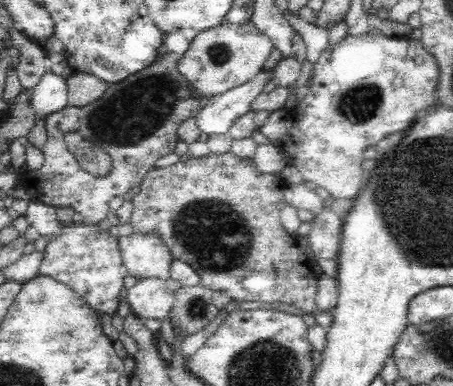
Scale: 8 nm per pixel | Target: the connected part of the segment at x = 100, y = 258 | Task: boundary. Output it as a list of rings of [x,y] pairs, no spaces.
[[[29,201],[24,213],[28,223],[40,233],[40,236],[53,237],[46,247],[46,255],[38,274],[53,277],[73,291],[97,312],[113,316],[118,311],[119,293],[124,288],[123,279],[128,275],[122,265],[118,249],[118,238],[108,231],[99,231],[97,226],[84,225],[82,222],[70,223],[61,229],[57,213],[53,207],[40,202]]]

